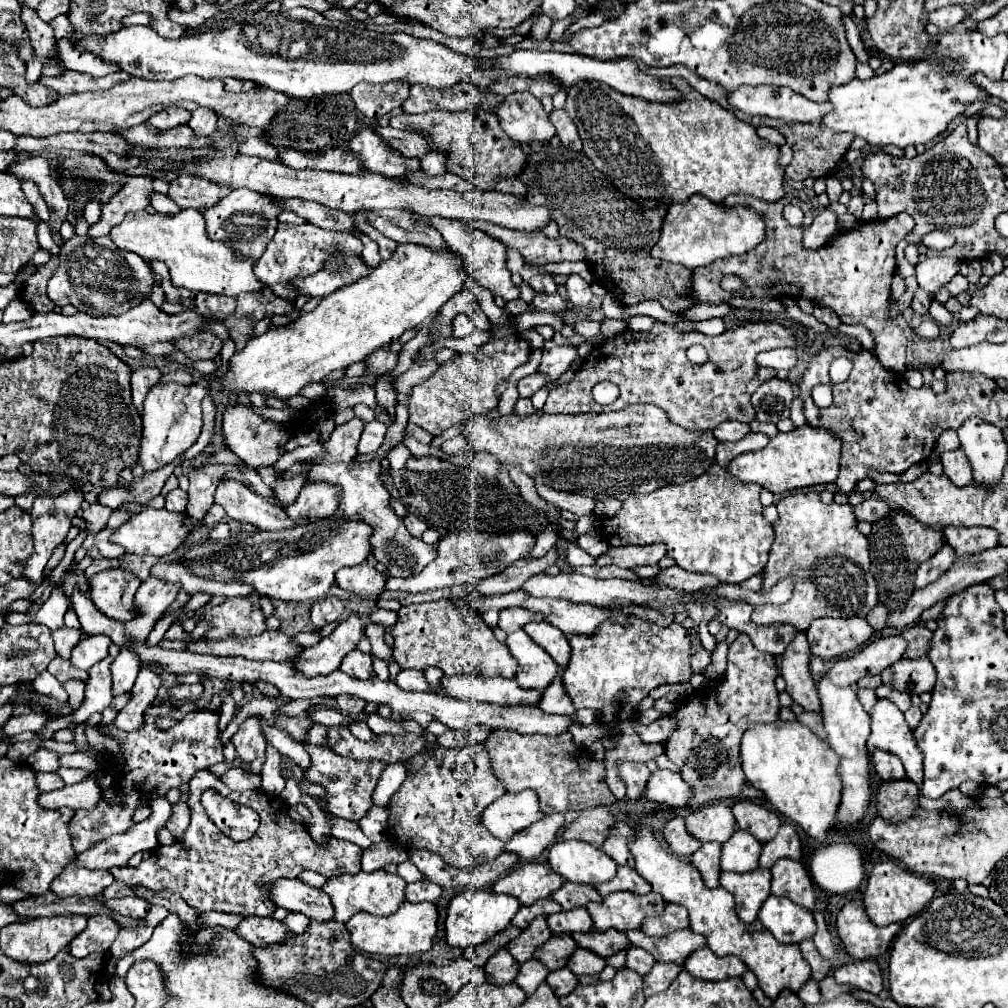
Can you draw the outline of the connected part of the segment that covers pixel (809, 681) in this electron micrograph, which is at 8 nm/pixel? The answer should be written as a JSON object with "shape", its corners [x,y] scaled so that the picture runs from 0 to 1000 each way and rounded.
{"shape":[[[794,627],[774,653],[774,669],[780,675],[780,687],[790,698],[794,698],[800,706],[813,706],[813,688],[802,665],[804,651],[800,629]]]}

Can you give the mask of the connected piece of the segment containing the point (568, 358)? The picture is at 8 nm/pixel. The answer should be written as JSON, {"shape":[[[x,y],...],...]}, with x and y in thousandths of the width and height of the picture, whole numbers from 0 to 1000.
{"shape":[[[542,337],[534,369],[542,373],[542,381],[550,381],[565,365],[571,353],[573,349],[569,343],[552,343],[550,337]]]}

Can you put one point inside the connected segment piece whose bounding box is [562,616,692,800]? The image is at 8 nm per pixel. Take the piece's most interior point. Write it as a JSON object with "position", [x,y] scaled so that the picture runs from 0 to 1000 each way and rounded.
{"position":[606,665]}

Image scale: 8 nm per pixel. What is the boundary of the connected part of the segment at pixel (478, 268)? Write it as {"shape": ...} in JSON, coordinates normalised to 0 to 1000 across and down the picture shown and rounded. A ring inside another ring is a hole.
{"shape":[[[417,216],[417,218],[423,220],[425,224],[431,224],[438,232],[442,242],[460,256],[462,268],[466,272],[470,272],[472,278],[480,286],[488,288],[490,294],[498,294],[500,298],[516,296],[516,286],[508,280],[506,268],[502,266],[502,244],[498,240],[494,240],[492,236],[486,236],[484,232],[480,232],[476,228],[466,228],[460,218],[442,218],[442,216]]]}

